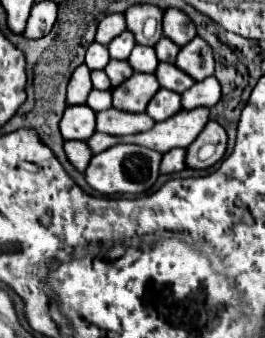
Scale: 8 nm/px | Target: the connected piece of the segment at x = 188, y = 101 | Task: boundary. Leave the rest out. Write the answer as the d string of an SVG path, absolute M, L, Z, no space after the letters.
M214 77L206 81L194 83L186 93L182 93L182 109L196 109L196 107L214 107L220 99L220 85Z

